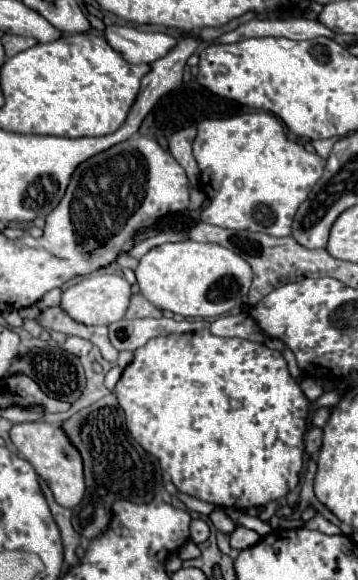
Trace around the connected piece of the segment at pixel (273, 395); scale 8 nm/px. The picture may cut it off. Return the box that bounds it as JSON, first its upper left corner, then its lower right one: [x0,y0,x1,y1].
[115,329,309,509]

